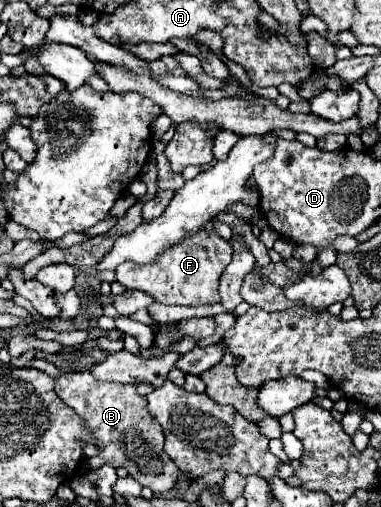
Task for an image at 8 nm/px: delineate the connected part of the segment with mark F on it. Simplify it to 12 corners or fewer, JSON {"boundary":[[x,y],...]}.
{"boundary":[[197,232],[115,278],[161,304],[219,302],[233,246]]}

